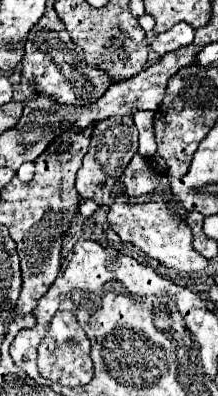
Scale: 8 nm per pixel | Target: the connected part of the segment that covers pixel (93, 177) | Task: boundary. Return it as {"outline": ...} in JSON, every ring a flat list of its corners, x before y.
{"outline":[[129,115,121,119,103,119,95,125,95,131,91,135,89,151,83,159,83,165,77,173,77,193,83,199,91,199,97,205,109,205,113,201,111,189,117,183,119,175,123,175,125,167,129,165,131,157,137,153,137,129]]}

